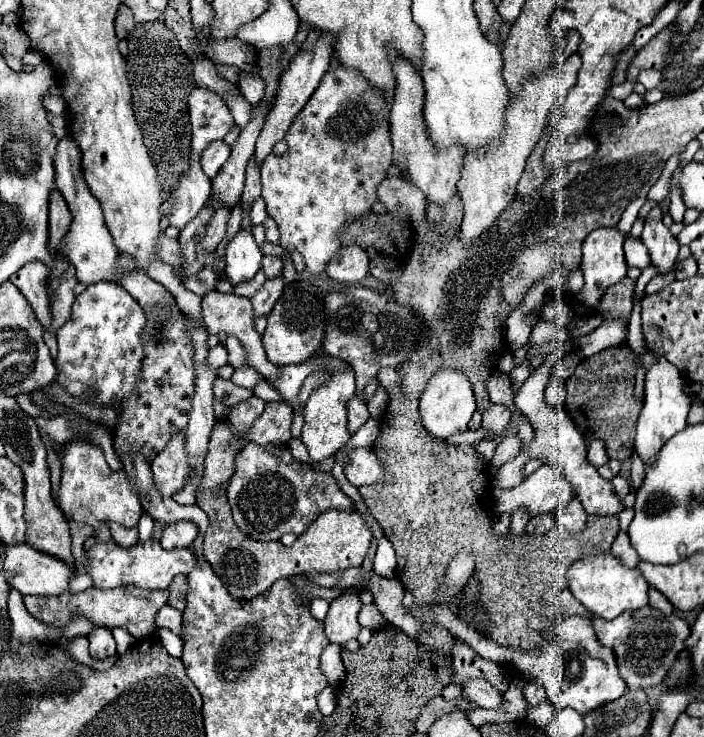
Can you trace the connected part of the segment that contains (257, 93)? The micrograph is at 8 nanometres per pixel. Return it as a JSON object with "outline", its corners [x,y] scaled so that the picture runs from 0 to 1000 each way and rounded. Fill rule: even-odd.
{"outline":[[[355,99],[341,102],[338,115],[341,115],[341,126],[358,142],[364,142],[372,134],[372,129],[375,129],[375,110],[366,102],[355,102]]]}

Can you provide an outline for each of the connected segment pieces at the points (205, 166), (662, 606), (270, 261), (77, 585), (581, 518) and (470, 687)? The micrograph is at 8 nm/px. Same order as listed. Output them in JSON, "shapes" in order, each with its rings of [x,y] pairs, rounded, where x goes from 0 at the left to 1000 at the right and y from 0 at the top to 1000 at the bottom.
{"shapes":[[[[301,191],[284,210],[284,224],[287,232],[301,243],[313,232],[313,227],[324,218],[327,199],[318,191]]],[[[926,796],[920,799],[920,815],[923,815],[923,824],[940,829],[943,834],[952,834],[952,832],[955,832],[952,815],[949,815],[938,802],[932,802],[932,799],[926,799]]],[[[375,346],[372,349],[372,370],[381,379],[398,373],[401,370],[401,351],[398,349],[389,349],[389,346]]],[[[111,777],[99,788],[99,802],[119,802],[119,799],[125,799],[131,794],[134,791],[131,791],[131,783],[125,777]]],[[[815,677],[807,688],[790,693],[790,712],[804,720],[813,720],[813,723],[827,720],[832,712],[832,704],[835,704],[835,699],[830,696],[827,682],[821,677]]],[[[668,921],[656,932],[659,932],[659,946],[668,948],[676,959],[707,962],[713,957],[716,943],[688,921]]]]}

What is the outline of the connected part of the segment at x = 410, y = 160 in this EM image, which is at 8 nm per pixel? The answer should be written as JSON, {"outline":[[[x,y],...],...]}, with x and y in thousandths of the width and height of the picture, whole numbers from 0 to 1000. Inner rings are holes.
{"outline":[[[557,77],[560,83],[560,99],[563,99],[563,126],[560,140],[554,148],[554,189],[560,199],[557,221],[571,232],[585,251],[591,251],[611,275],[616,278],[634,278],[642,265],[648,265],[648,248],[653,243],[656,232],[656,216],[659,202],[653,197],[642,197],[631,205],[625,205],[605,183],[605,167],[599,159],[599,142],[602,142],[602,115],[599,104],[591,102],[585,88],[577,80]]]}

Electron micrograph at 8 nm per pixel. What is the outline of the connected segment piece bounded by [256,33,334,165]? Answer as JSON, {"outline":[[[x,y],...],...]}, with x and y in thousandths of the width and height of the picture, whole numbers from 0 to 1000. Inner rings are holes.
{"outline":[[[452,47],[446,64],[440,69],[423,69],[415,83],[412,83],[412,91],[401,99],[398,104],[398,115],[395,115],[395,126],[386,137],[386,145],[381,148],[378,153],[378,164],[375,164],[375,175],[369,178],[369,186],[364,191],[364,218],[366,224],[375,218],[375,213],[381,208],[386,208],[386,199],[392,191],[403,189],[403,180],[409,178],[415,161],[420,159],[420,153],[426,153],[426,148],[435,142],[435,137],[440,134],[440,129],[446,126],[449,115],[455,113],[455,107],[460,104],[460,99],[466,96],[466,85],[469,85],[469,77],[472,77],[472,53],[466,47]]]}

